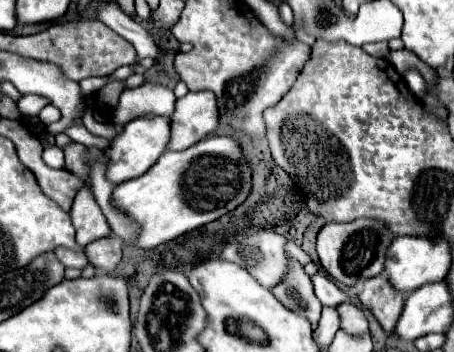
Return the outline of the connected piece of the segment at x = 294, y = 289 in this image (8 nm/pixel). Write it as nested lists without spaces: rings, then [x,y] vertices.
[[[288,257],[288,273],[284,275],[284,281],[280,281],[280,285],[274,285],[270,291],[282,305],[288,305],[288,309],[292,309],[294,313],[308,317],[312,327],[318,325],[322,305],[312,291],[310,277],[294,257]]]

